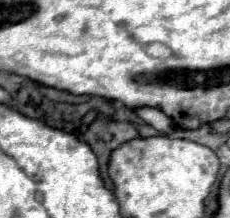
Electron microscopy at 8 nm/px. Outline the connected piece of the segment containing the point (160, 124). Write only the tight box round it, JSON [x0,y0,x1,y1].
[133,106,173,134]

